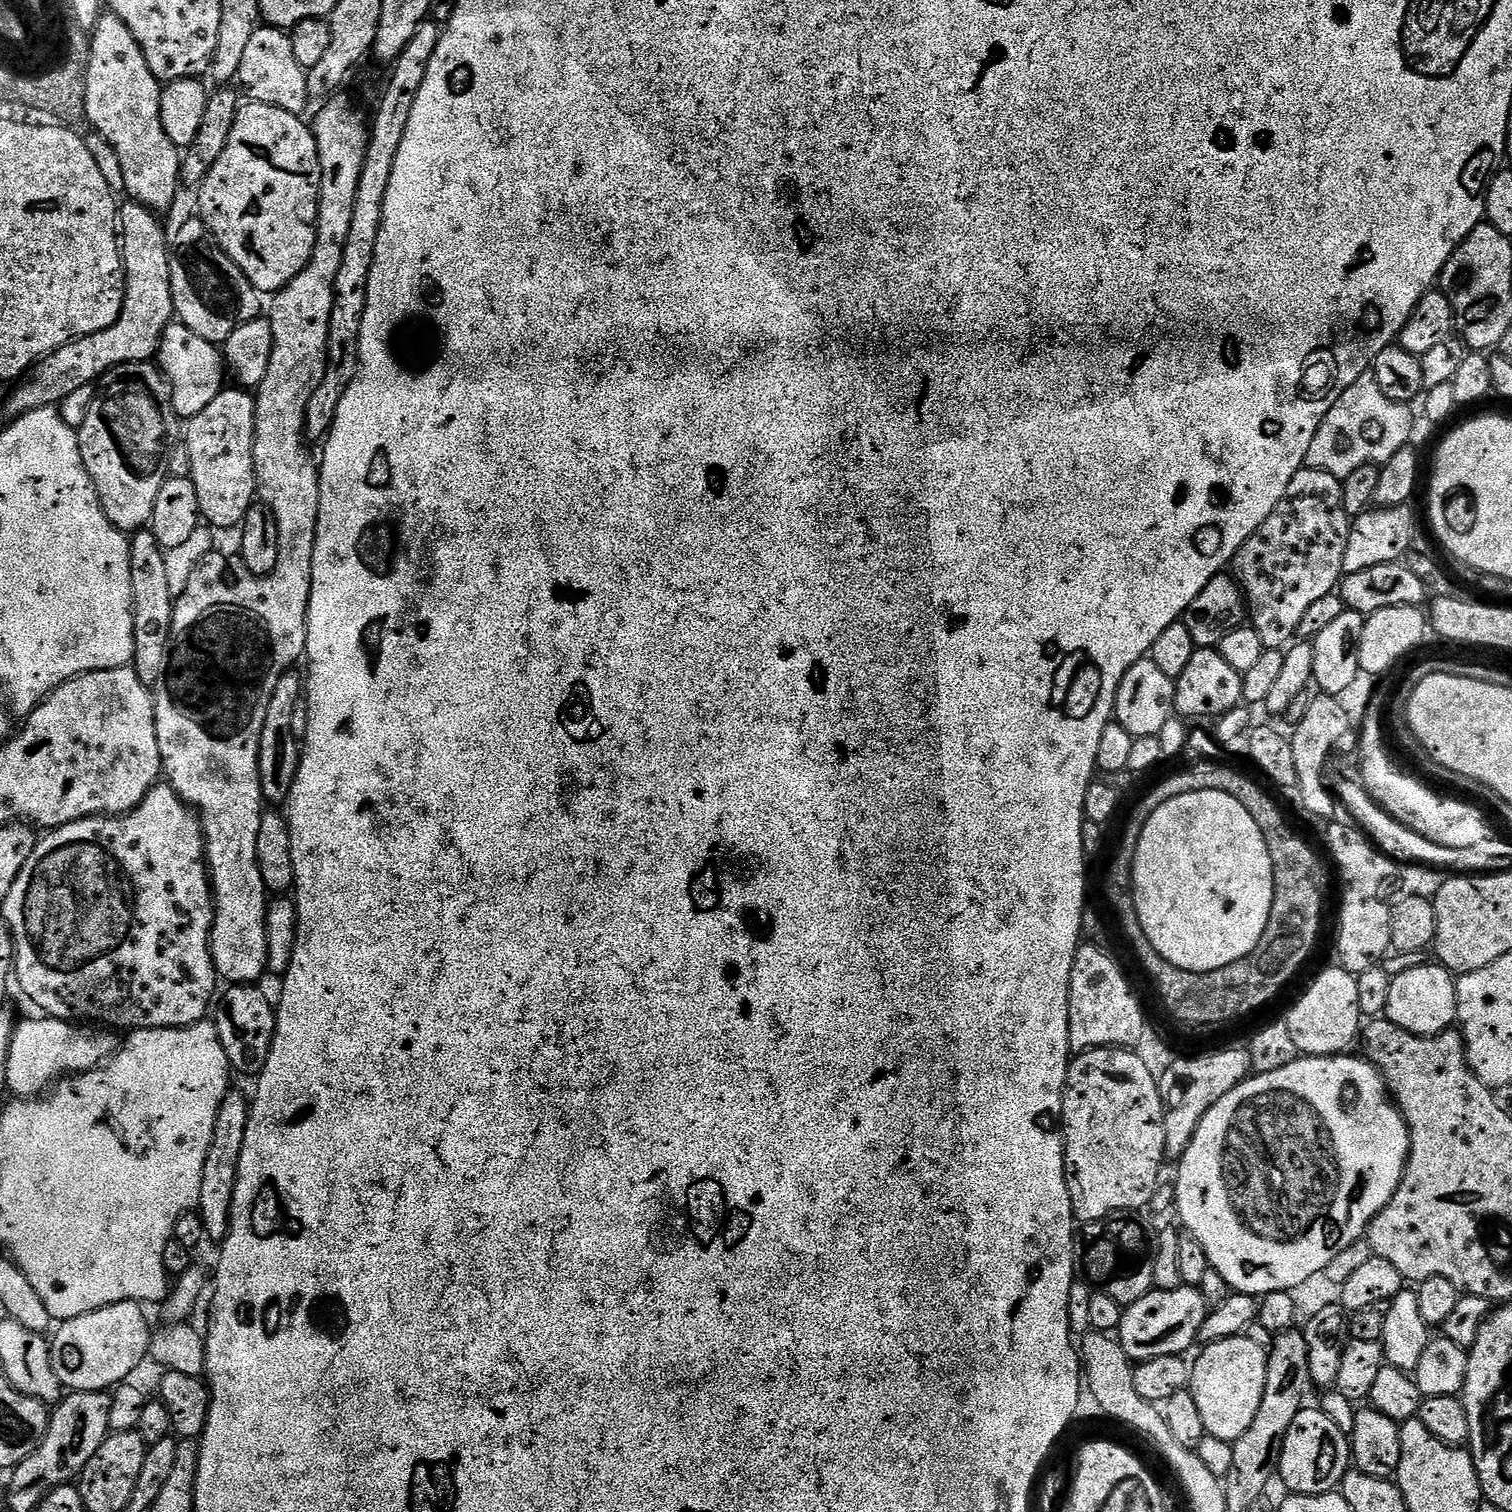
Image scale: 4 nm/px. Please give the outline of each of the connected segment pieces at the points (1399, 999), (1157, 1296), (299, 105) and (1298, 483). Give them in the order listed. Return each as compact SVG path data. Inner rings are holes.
M1430 962L1426 966L1406 970L1406 974L1393 976L1384 1016L1394 1022L1394 1026L1402 1026L1402 1030L1410 1034L1436 1036L1449 1031L1457 1023L1456 980L1453 973L1439 963Z
M1196 1286L1147 1292L1145 1296L1138 1298L1138 1302L1124 1308L1124 1317L1118 1329L1122 1350L1126 1350L1128 1359L1133 1362L1163 1356L1184 1356L1187 1348L1192 1343L1197 1343L1200 1328L1209 1311L1209 1305Z
M258 26L254 34L250 34L250 42L246 45L240 63L238 84L242 92L244 87L243 95L251 103L274 106L295 116L300 116L303 108L310 103L307 71L298 66L298 58L294 58L291 35L282 28Z
M1305 466L1298 470L1298 474L1294 474L1294 478L1290 478L1290 486L1286 486L1286 494L1270 518L1266 518L1266 522L1262 522L1262 526L1258 526L1252 537L1237 550L1230 572L1244 594L1250 626L1258 638L1262 638L1265 648L1283 649L1291 645L1297 639L1298 622L1302 622L1306 610L1310 610L1312 603L1326 598L1326 594L1337 591L1345 575L1344 559L1349 527L1350 517L1342 506L1341 477Z

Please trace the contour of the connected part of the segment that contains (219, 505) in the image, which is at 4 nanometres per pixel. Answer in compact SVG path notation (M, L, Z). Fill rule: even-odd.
M228 386L218 394L218 398L214 398L214 402L210 402L210 406L206 406L206 410L202 410L202 414L187 421L186 443L192 471L190 478L194 482L194 490L198 490L200 515L213 529L235 529L240 526L257 499L254 474L255 417L255 395L239 386Z

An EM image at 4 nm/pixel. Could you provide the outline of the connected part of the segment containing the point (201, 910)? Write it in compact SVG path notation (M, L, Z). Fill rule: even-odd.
M157 782L132 812L126 812L123 816L88 816L84 820L75 820L41 835L36 841L36 849L32 851L30 858L26 858L26 866L22 866L22 870L14 878L10 894L6 894L2 920L12 932L16 947L15 983L20 983L21 990L44 1011L41 1013L45 1017L69 1022L95 1022L112 1030L185 1028L209 1015L217 995L218 977L216 968L212 965L210 947L213 911L212 886L206 867L204 831L200 828L200 818L185 804L171 784Z

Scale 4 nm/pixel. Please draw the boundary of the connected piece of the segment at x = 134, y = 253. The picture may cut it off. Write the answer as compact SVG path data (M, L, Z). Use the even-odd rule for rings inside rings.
M125 203L118 208L120 257L124 260L124 305L114 326L98 330L98 334L72 340L36 361L28 369L27 378L21 379L8 396L9 417L25 416L38 408L59 405L66 394L81 386L96 384L99 376L100 379L107 377L113 368L123 364L142 364L157 355L162 334L174 320L168 265L169 238L161 217L155 211L146 205Z

